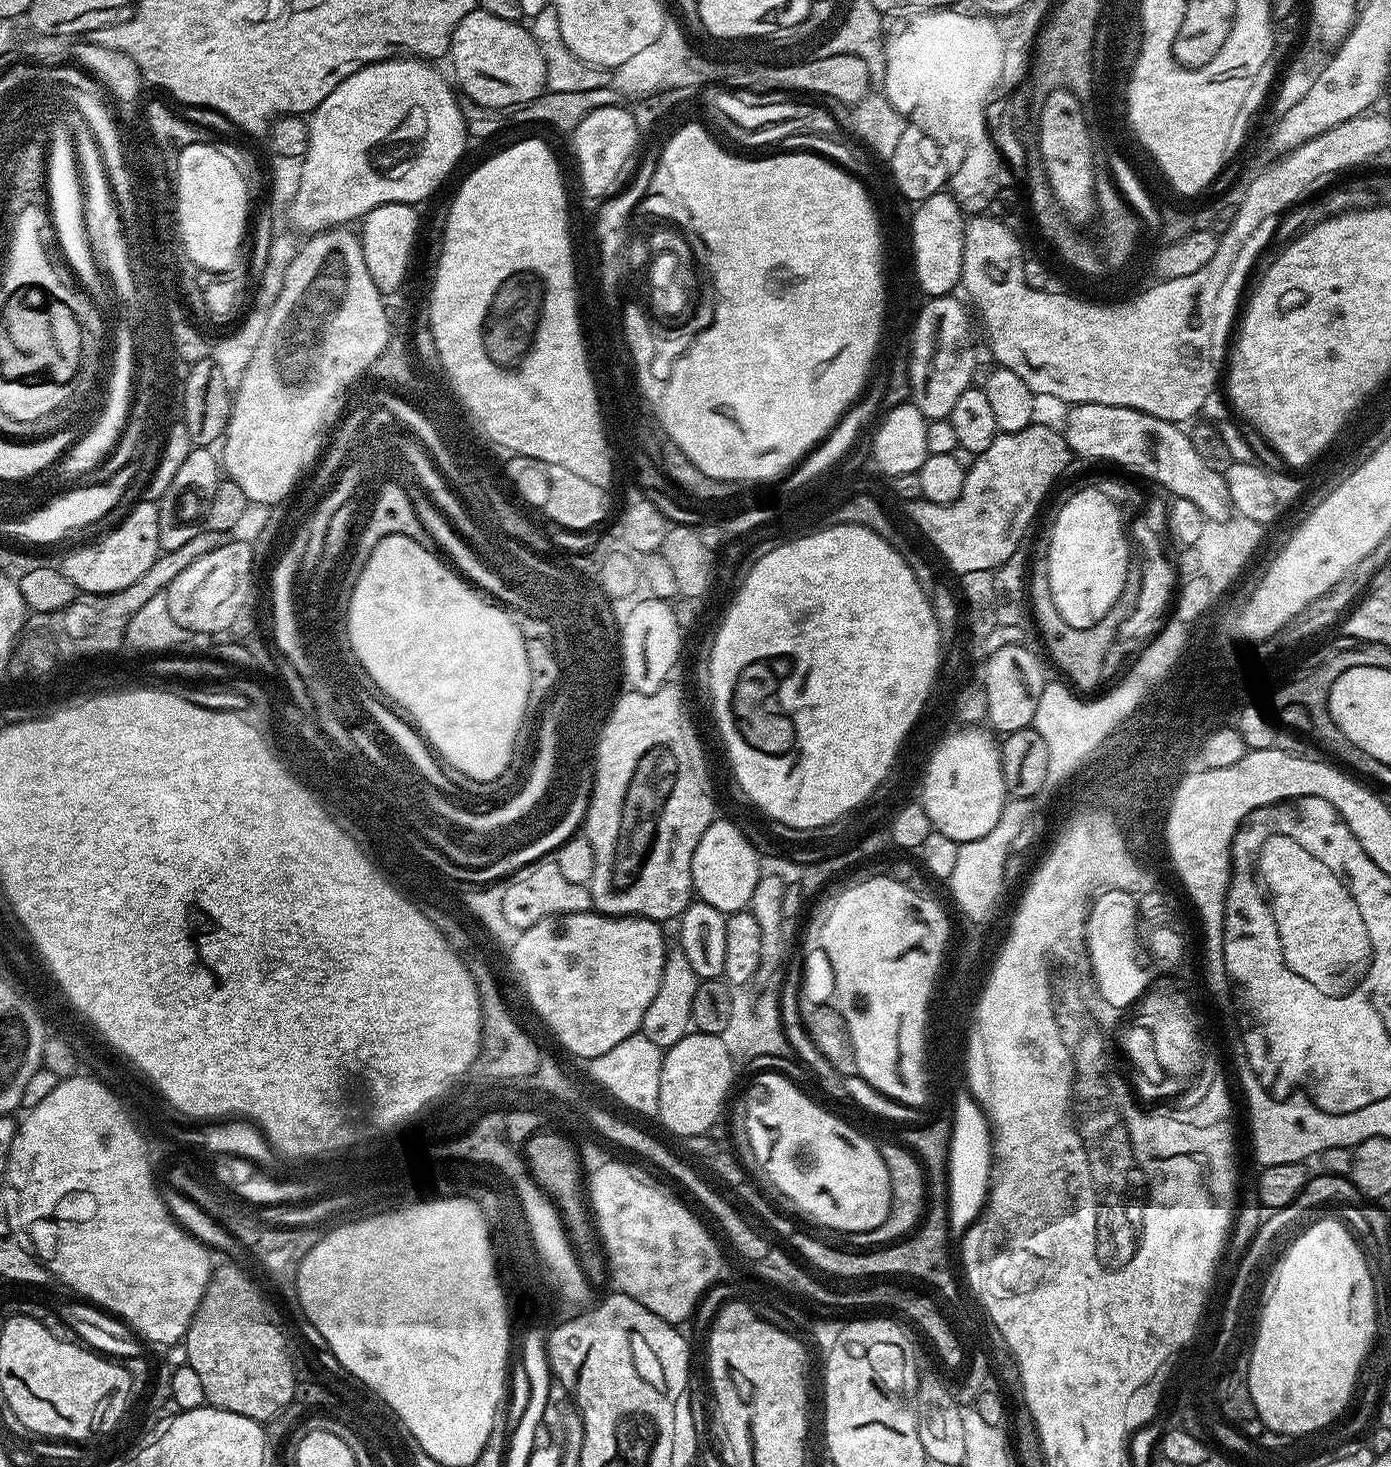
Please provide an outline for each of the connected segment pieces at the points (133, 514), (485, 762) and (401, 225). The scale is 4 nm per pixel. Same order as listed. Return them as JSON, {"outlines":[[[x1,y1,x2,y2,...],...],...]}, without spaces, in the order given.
{"outlines":[[[147,498,141,499,141,504,136,504,128,512,128,517,117,526,113,532,105,534,101,540,96,540,93,544,84,544,81,548,76,548,73,552,68,552,64,556,64,561,58,564,60,572,70,578,72,585,84,594,103,594,105,592,117,592,126,590,130,582,138,582,146,570,156,561,160,555,160,543,158,542,158,503]],[[404,536,382,537,372,549,369,560,365,562,365,568,361,570,361,576,350,594,347,616,350,646,353,647,354,654,365,667,366,674,372,679,375,687,401,713,410,717,411,723,427,741,428,747,452,772,467,779,495,782,512,764,511,756,518,748,516,739,520,736,520,730,522,732,525,727,524,716,528,714,530,666,526,663,525,638,519,632,518,626,499,609,496,602,481,595,475,587,470,586,469,581,463,575,457,574,447,563,444,565,438,557,436,552,424,550,415,542,414,538]],[[383,204,364,215,359,225,358,235,362,254,366,258,366,270,370,270,370,278,374,278,374,286,378,286,382,294,398,291,404,279,405,284,409,279,408,259,416,244,416,231,420,228,416,212,417,209,410,204]]]}

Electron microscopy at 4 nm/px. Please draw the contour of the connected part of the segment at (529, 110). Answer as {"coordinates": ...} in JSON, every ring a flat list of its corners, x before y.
{"coordinates":[[612,86,599,88,598,90,574,90,573,92,549,92,545,91,543,96,525,104,515,110,497,110,487,108,467,98,460,100,460,109,464,115,464,121,468,127,469,137,480,140,488,140,491,136,499,134,503,128,516,128,519,124,532,124,535,120,541,120,552,128,564,134,570,134,582,122,586,114,590,114,599,108,611,108,617,103,618,93]]}

